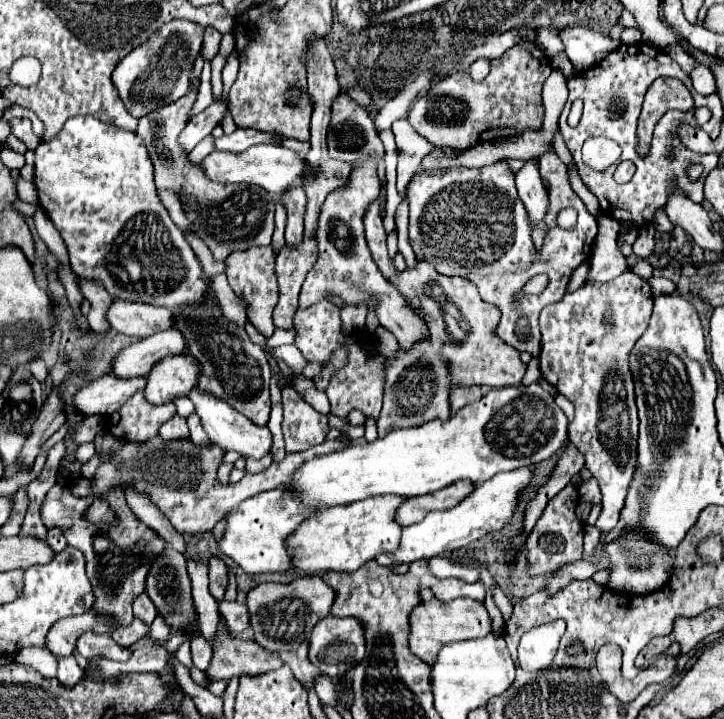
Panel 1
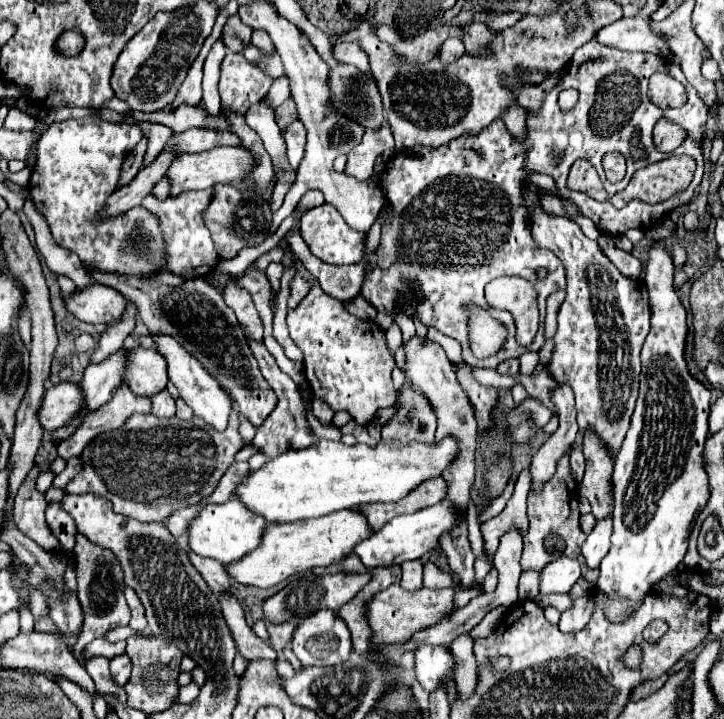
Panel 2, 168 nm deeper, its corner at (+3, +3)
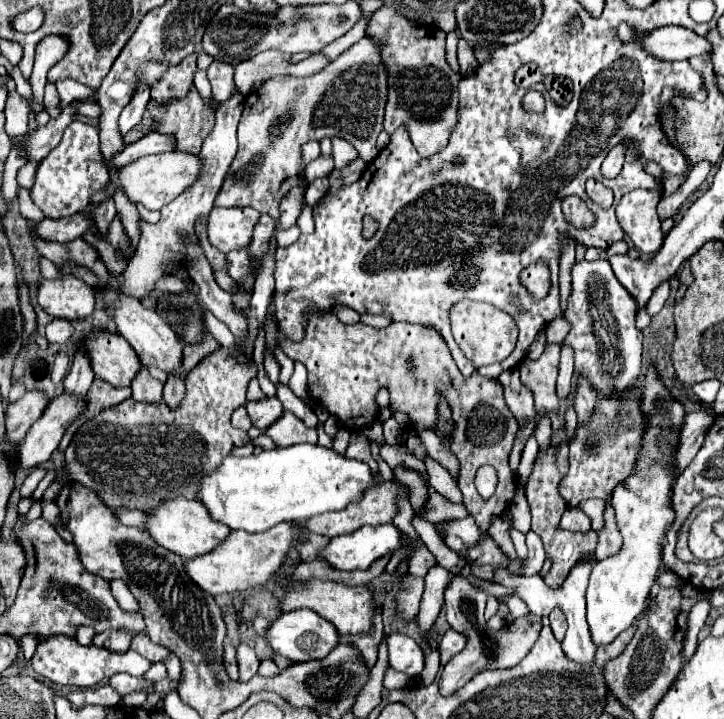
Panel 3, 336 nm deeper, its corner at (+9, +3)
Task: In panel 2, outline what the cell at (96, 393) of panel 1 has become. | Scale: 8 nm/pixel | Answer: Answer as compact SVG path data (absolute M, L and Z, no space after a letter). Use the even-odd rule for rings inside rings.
M59 382L45 390L41 406L37 410L37 418L43 430L53 430L71 420L81 406L81 388L71 382Z

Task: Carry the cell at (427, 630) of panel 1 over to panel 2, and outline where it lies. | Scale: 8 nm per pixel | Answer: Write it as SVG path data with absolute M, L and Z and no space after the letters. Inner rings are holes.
M393 584L387 590L377 592L365 606L365 616L373 632L373 644L403 644L415 632L441 622L443 614L451 612L453 594L455 594L453 588L443 588L443 590L421 588L411 594L403 590L399 584Z

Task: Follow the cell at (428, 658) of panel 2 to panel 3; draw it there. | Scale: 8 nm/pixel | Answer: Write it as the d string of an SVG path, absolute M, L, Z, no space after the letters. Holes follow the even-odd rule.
M391 634L387 638L387 644L389 644L389 666L391 668L407 674L409 678L415 678L423 672L425 654L413 638L405 634Z

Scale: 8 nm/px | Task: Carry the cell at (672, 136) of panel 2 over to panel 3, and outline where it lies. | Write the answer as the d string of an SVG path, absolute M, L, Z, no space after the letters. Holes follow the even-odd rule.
M623 140L623 142L615 144L615 146L609 150L609 154L605 156L603 166L601 166L601 174L603 174L605 178L615 178L615 176L621 172L623 162L625 162L625 152L627 152L631 146L633 146L631 142Z

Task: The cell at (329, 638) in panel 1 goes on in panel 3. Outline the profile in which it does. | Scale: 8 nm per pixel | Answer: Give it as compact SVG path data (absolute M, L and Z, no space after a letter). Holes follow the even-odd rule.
M303 608L303 610L293 610L293 612L281 614L269 626L267 640L275 652L279 652L281 656L285 656L291 662L323 660L323 656L327 656L327 652L331 652L331 648L335 648L335 644L339 644L339 632L335 632L335 626L329 620L323 620L317 612Z

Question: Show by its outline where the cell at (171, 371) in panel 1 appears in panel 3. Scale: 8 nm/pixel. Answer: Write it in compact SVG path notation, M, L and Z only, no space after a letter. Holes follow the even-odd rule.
M105 330L91 332L89 338L83 342L91 354L91 364L97 378L103 378L105 382L113 386L131 386L131 380L139 374L139 368L143 368L139 356L135 356L135 350L123 336L109 334Z

